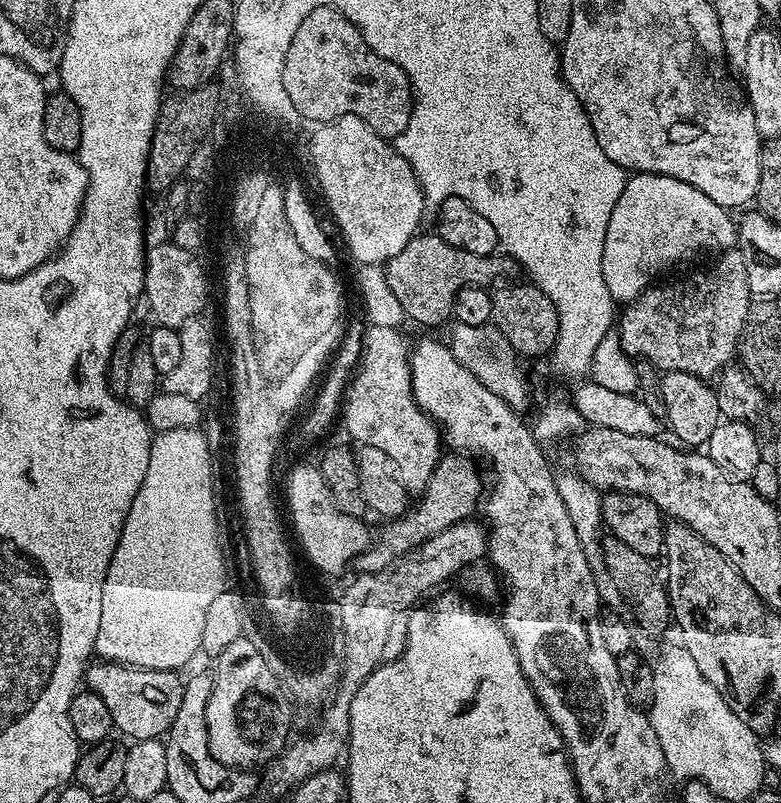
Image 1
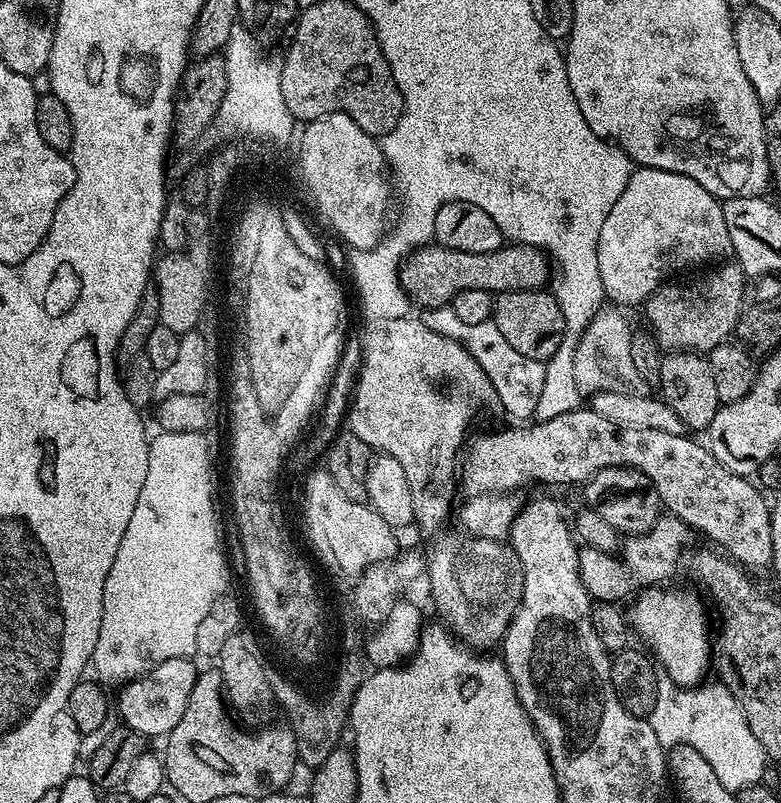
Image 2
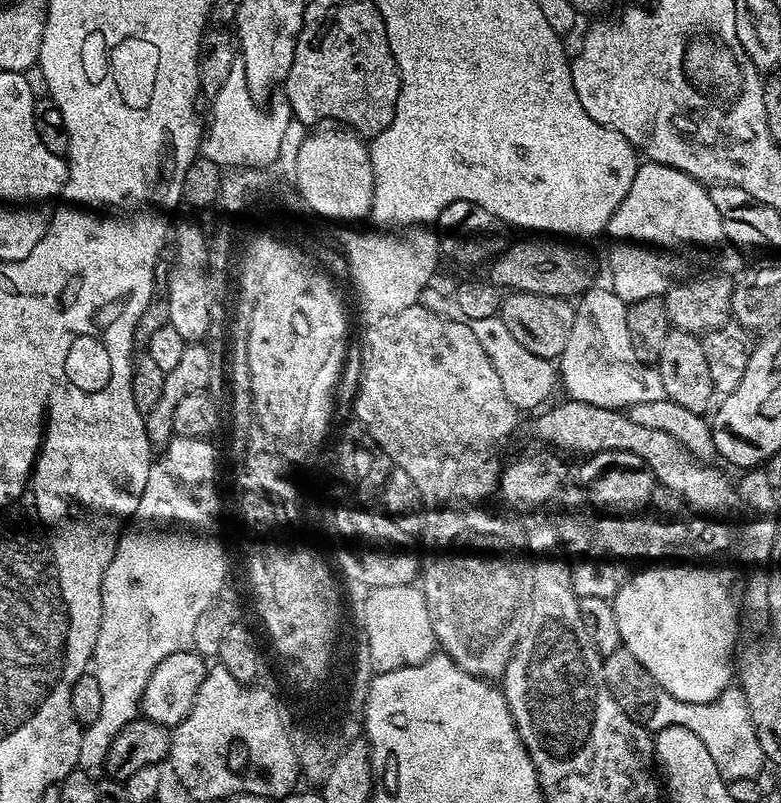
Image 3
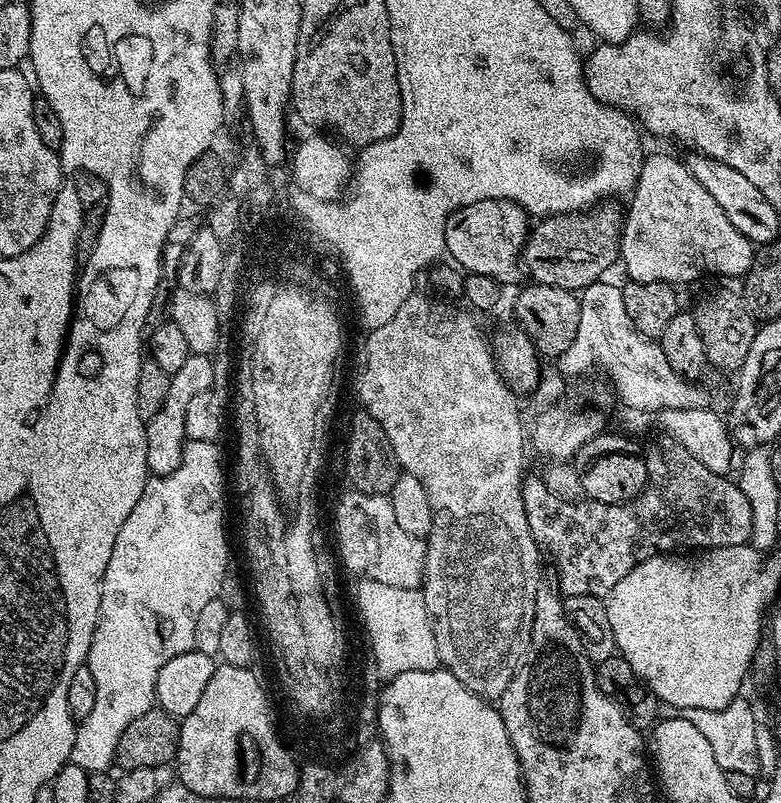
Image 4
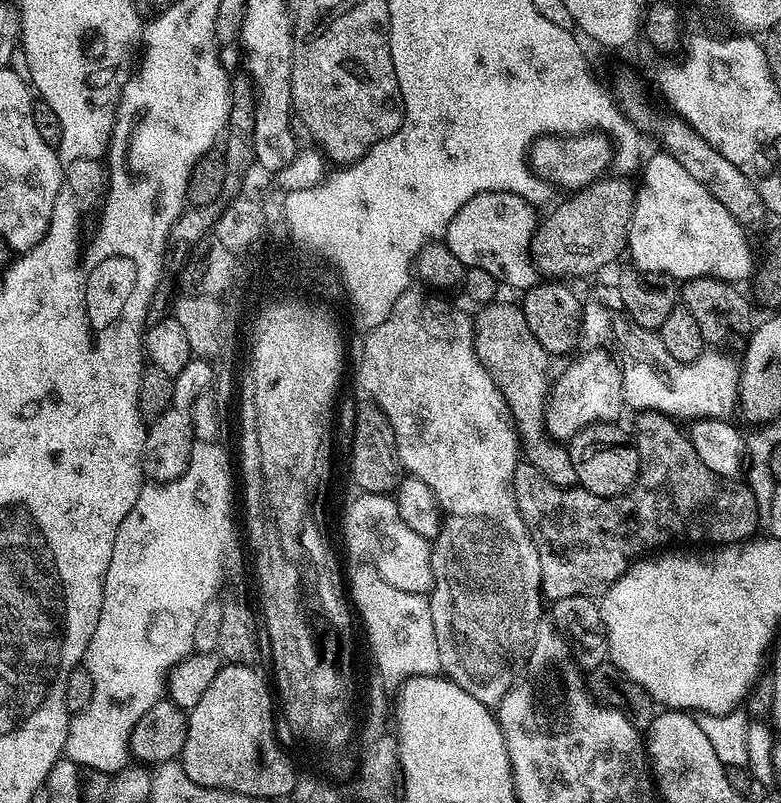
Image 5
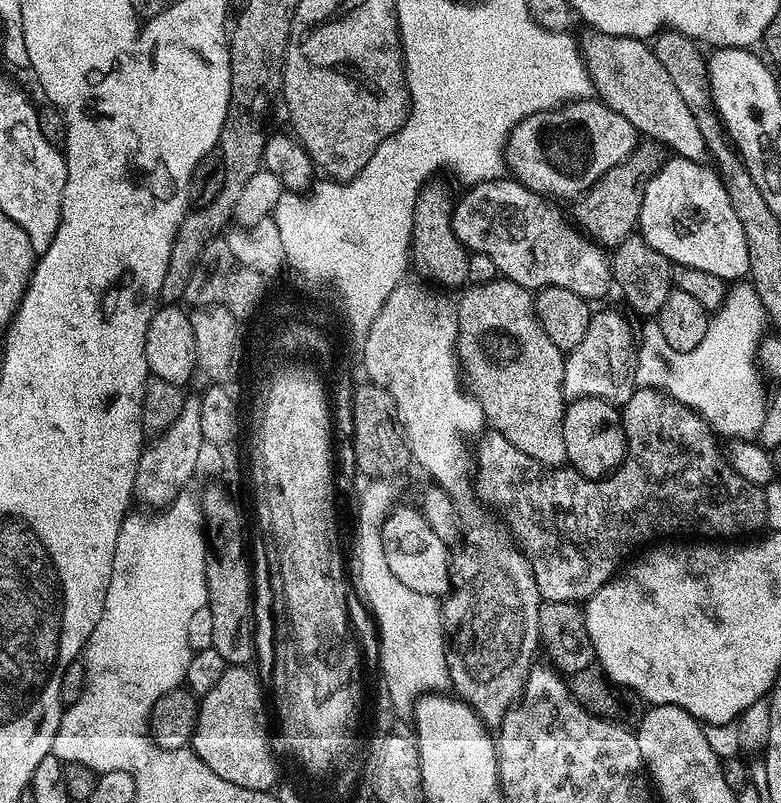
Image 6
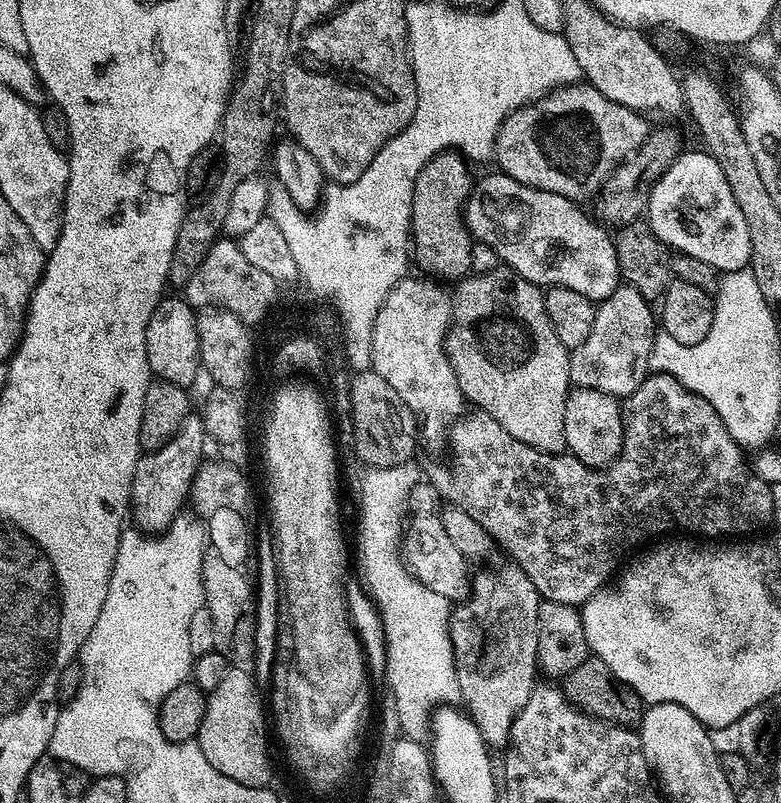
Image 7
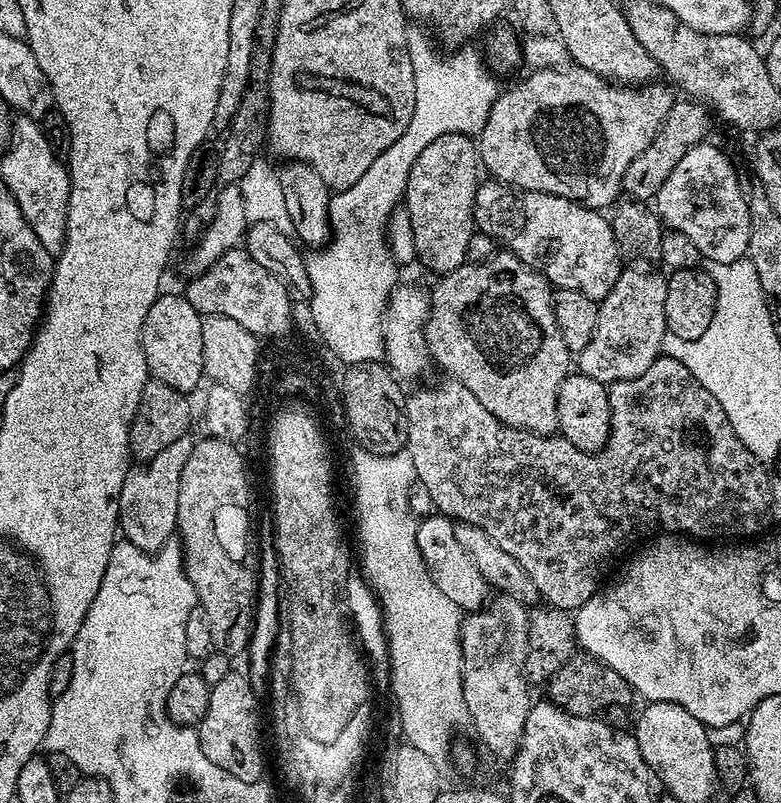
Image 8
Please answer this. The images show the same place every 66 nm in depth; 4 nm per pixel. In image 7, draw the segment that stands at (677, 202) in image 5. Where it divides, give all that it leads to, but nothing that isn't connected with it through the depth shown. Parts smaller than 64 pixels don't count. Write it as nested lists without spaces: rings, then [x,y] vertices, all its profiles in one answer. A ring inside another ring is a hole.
[[[681,151],[676,161],[656,180],[648,199],[646,223],[652,233],[658,237],[665,249],[673,253],[688,255],[690,258],[704,262],[717,273],[733,272],[749,267],[750,230],[746,230],[746,218],[742,218],[742,210],[738,210],[738,202],[734,202],[734,190],[730,190],[730,182],[726,182],[726,174],[722,174],[722,166],[707,151]]]

